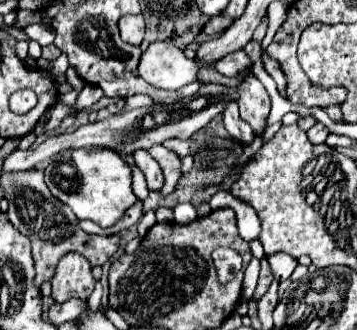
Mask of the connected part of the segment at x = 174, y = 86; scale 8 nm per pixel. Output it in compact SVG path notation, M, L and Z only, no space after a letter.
M156 41L152 43L140 59L140 77L150 85L166 91L178 91L180 87L192 83L200 73L200 61L188 59L172 43Z

